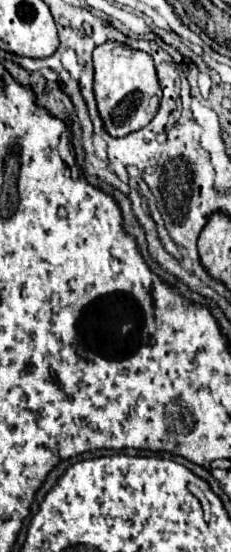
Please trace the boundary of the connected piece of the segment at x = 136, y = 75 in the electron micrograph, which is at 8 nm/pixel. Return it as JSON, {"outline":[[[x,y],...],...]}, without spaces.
{"outline":[[[108,40],[94,50],[94,72],[94,94],[98,112],[112,136],[118,138],[136,132],[156,116],[162,88],[158,84],[154,60],[150,54]]]}

